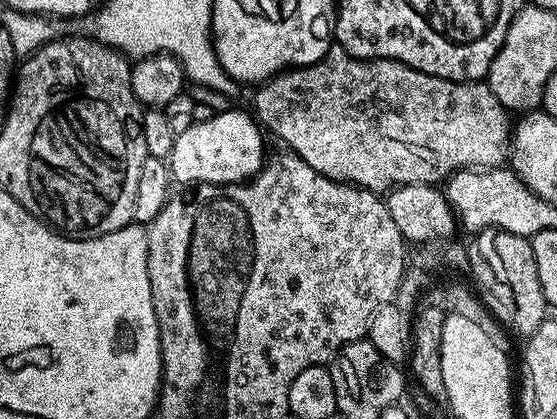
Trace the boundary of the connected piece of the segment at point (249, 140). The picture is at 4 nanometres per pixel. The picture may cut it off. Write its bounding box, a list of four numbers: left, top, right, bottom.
[169,110,265,185]

